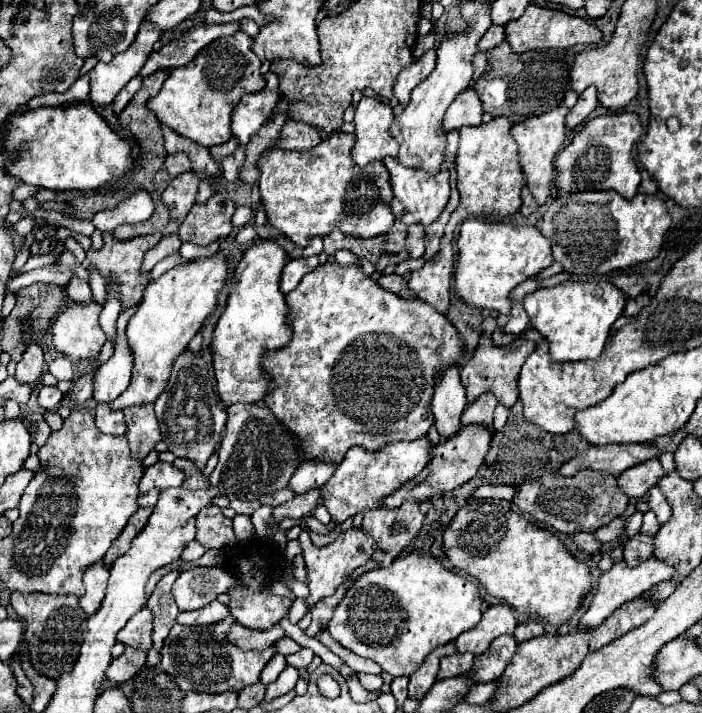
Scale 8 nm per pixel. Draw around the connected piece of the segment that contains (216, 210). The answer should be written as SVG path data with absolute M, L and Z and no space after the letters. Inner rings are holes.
M214 193L206 203L194 203L192 211L188 211L184 223L178 233L182 241L190 241L194 245L210 245L220 237L232 233L232 213L234 201L224 197L222 193Z

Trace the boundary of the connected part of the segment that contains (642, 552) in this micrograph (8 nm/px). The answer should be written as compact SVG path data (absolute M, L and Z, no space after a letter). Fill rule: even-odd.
M638 533L624 545L624 561L630 565L638 565L652 555L652 547L654 547L654 535Z

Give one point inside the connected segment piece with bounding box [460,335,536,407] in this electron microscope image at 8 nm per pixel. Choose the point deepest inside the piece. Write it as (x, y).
(492, 368)

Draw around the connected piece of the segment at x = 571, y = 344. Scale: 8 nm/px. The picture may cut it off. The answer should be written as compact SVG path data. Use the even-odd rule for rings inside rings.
M566 281L556 287L538 289L524 297L524 309L530 315L530 327L540 331L550 343L552 361L598 359L604 351L610 327L622 315L626 295L610 281Z

